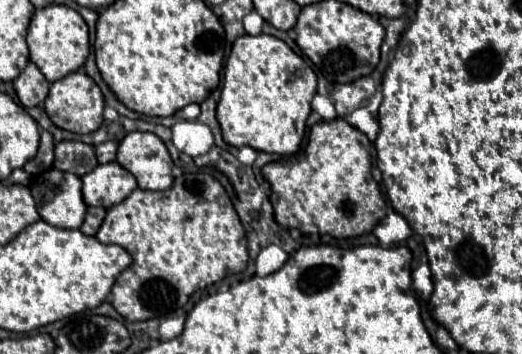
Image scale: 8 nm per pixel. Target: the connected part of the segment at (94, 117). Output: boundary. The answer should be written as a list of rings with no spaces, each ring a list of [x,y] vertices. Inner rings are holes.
[[[76,71],[66,75],[64,79],[58,79],[52,83],[50,93],[46,97],[44,109],[48,113],[48,117],[52,119],[54,125],[58,125],[60,129],[72,131],[72,133],[92,133],[96,129],[100,129],[104,117],[104,95],[100,91],[100,87],[92,81],[92,77],[88,77],[84,71]]]

